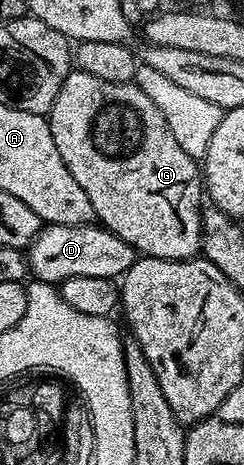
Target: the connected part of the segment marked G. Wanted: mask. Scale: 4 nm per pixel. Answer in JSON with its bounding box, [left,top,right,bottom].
[47,70,203,260]

